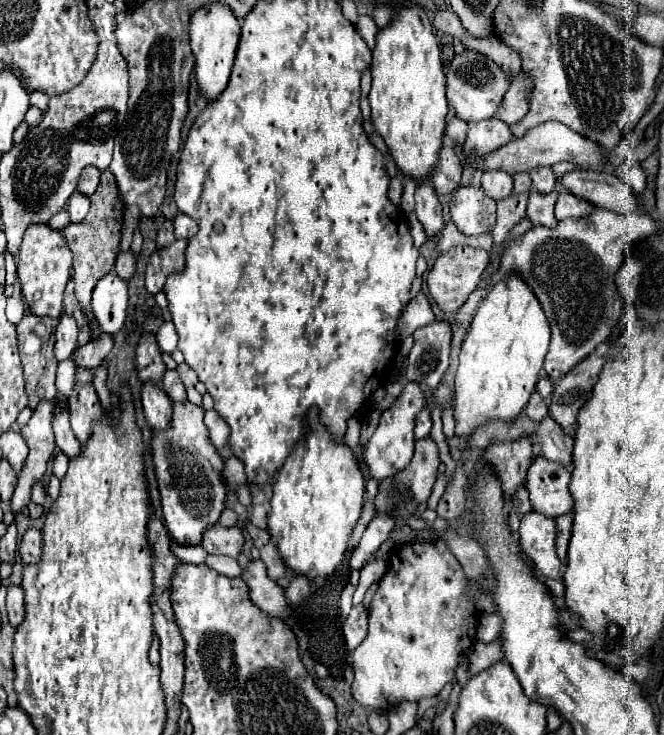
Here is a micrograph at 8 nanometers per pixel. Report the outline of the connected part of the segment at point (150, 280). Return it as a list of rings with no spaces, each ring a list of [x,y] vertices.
[[[175,240],[169,248],[157,250],[151,256],[151,262],[147,268],[147,278],[145,278],[145,286],[151,294],[161,292],[165,286],[165,280],[171,274],[181,272],[181,268],[185,266],[185,252],[187,252],[187,242]]]

